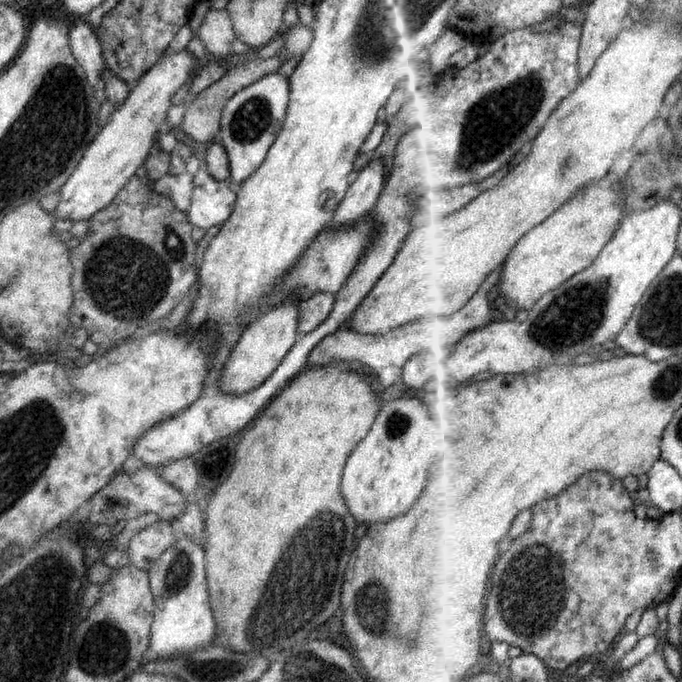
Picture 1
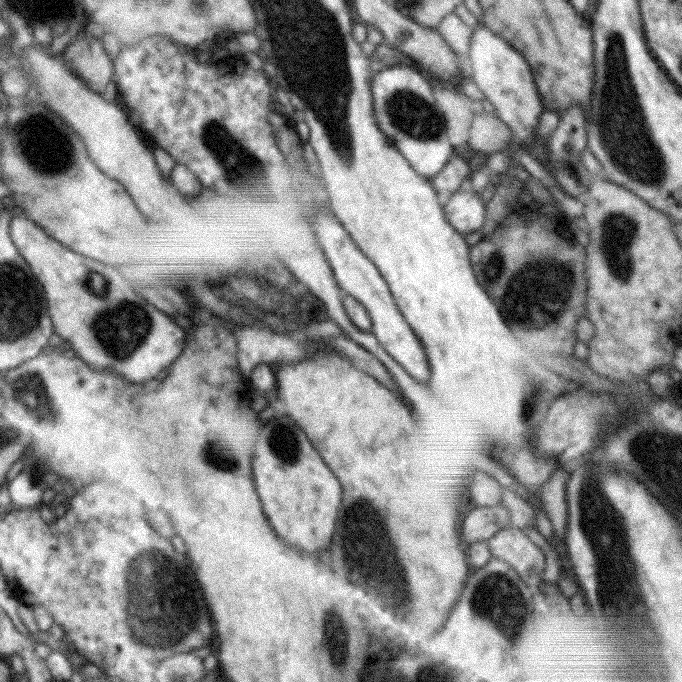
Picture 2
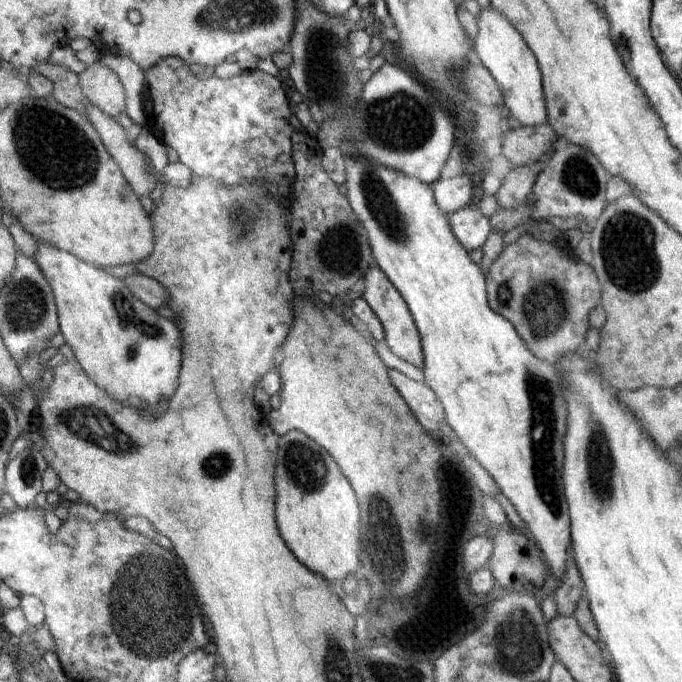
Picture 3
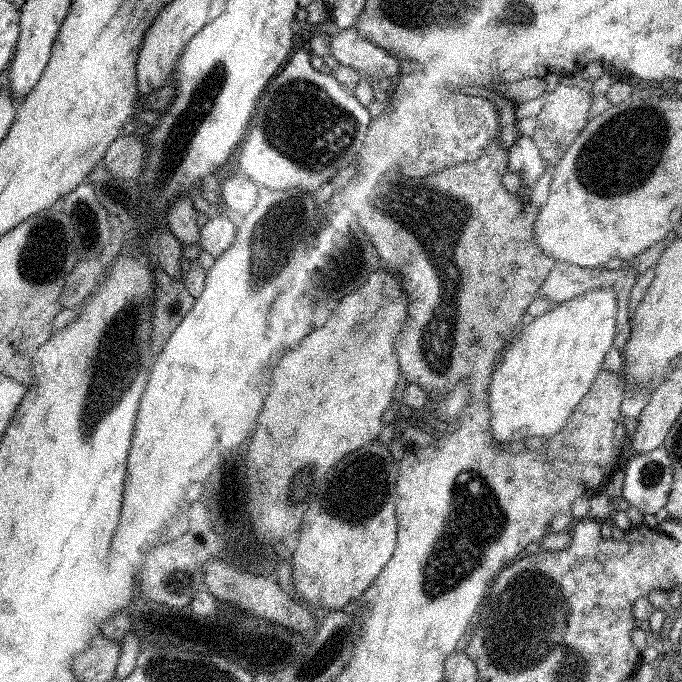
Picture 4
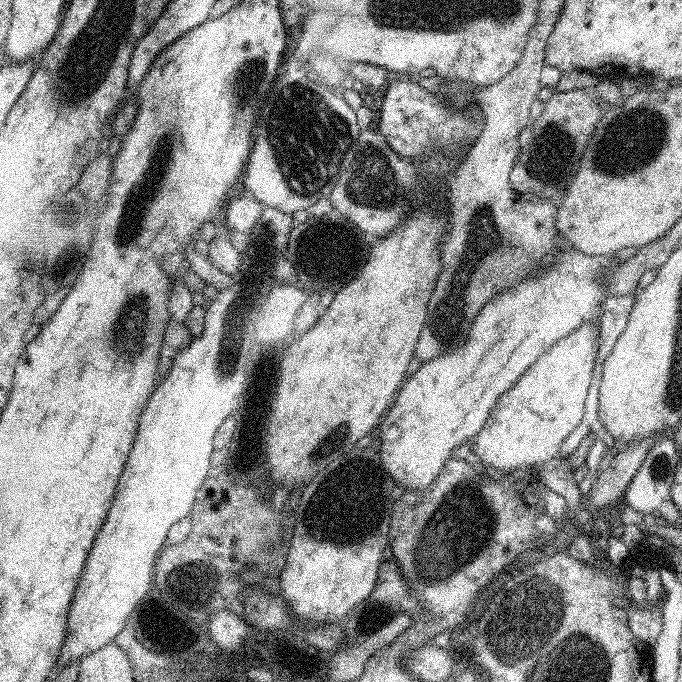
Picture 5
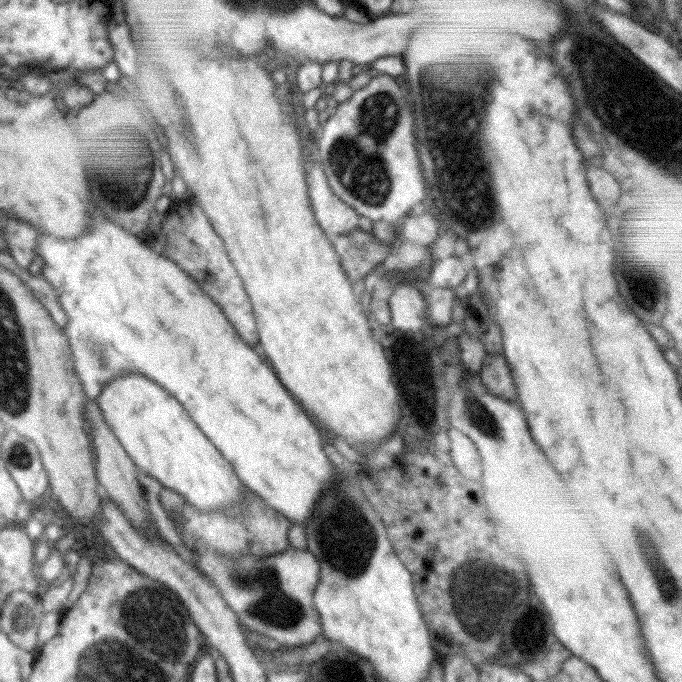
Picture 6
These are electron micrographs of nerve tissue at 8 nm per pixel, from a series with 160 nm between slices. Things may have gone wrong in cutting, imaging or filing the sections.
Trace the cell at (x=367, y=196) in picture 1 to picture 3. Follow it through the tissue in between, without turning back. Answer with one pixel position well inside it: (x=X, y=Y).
(x=401, y=335)

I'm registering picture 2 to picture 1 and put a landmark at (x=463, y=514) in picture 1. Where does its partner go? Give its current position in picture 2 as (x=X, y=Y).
(x=207, y=505)

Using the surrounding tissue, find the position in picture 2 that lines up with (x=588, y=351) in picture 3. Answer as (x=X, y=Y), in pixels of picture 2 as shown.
(x=580, y=347)

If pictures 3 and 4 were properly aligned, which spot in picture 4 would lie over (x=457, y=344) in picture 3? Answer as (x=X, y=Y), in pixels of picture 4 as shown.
(x=229, y=339)

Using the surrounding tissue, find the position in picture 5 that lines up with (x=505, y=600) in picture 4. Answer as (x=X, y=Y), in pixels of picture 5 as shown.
(x=509, y=594)

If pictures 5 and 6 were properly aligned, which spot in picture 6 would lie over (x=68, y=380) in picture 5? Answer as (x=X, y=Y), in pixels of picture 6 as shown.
(x=613, y=380)

